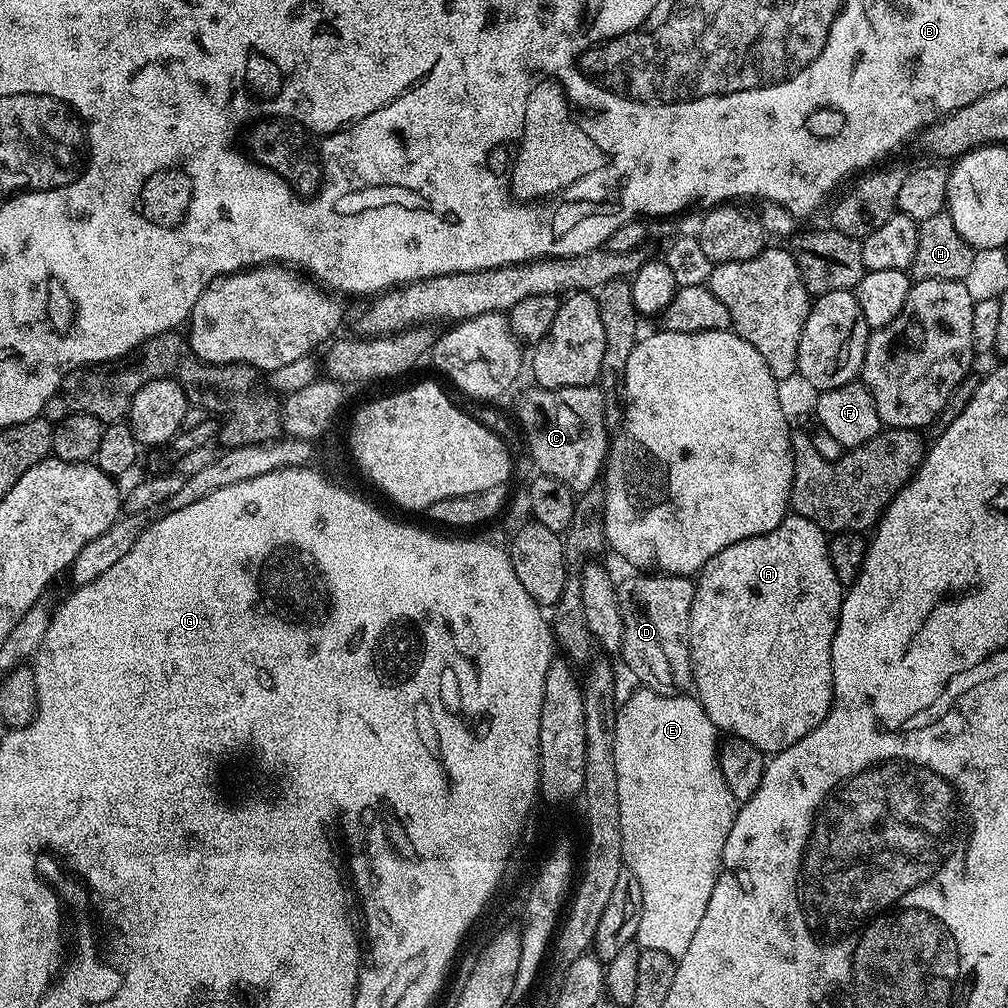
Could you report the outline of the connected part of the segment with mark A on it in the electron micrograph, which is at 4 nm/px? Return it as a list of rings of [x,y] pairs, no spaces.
[[[789,514],[784,517],[783,522],[774,526],[774,530],[758,534],[754,538],[746,538],[742,542],[734,542],[734,546],[726,546],[726,550],[714,554],[714,558],[704,564],[694,580],[692,598],[688,605],[688,662],[692,665],[694,695],[716,729],[758,746],[758,750],[765,754],[781,752],[794,746],[794,742],[806,738],[806,734],[818,727],[832,708],[832,643],[846,588],[841,584],[838,574],[834,574],[828,541],[829,537],[824,529],[810,522],[810,518]]]

